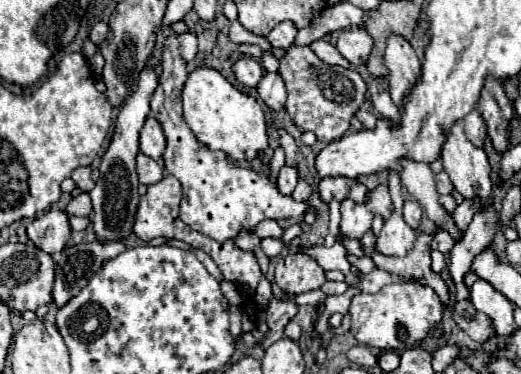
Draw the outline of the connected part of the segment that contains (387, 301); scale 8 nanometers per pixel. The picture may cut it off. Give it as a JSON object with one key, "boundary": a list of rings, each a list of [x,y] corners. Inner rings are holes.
{"boundary":[[[391,283],[381,291],[369,295],[359,293],[353,297],[351,307],[351,335],[369,347],[383,351],[405,351],[417,343],[423,343],[429,331],[441,325],[443,305],[437,293],[421,283]]]}

